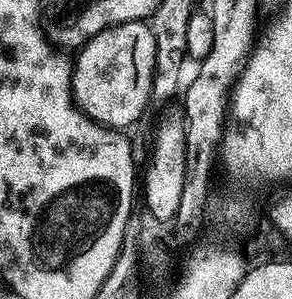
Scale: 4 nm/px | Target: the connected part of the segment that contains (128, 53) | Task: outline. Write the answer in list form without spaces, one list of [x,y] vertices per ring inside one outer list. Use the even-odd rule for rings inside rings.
[[[145,19],[126,20],[123,24],[114,24],[106,28],[92,39],[81,45],[82,53],[72,64],[70,73],[70,91],[74,95],[74,103],[89,120],[95,120],[104,128],[126,130],[129,124],[134,124],[142,116],[146,103],[151,103],[152,78],[156,64],[155,38]]]

